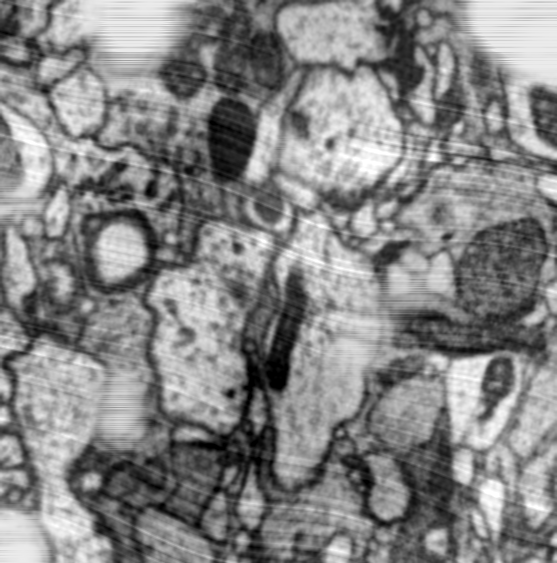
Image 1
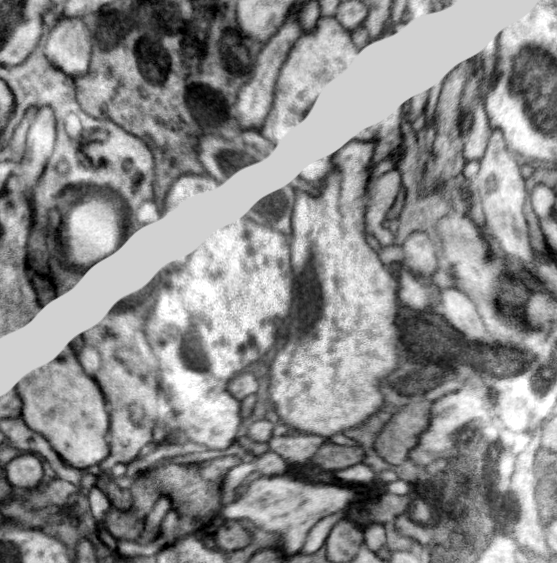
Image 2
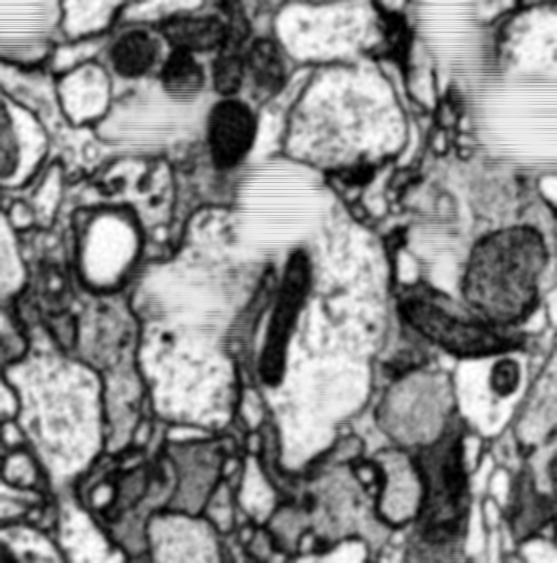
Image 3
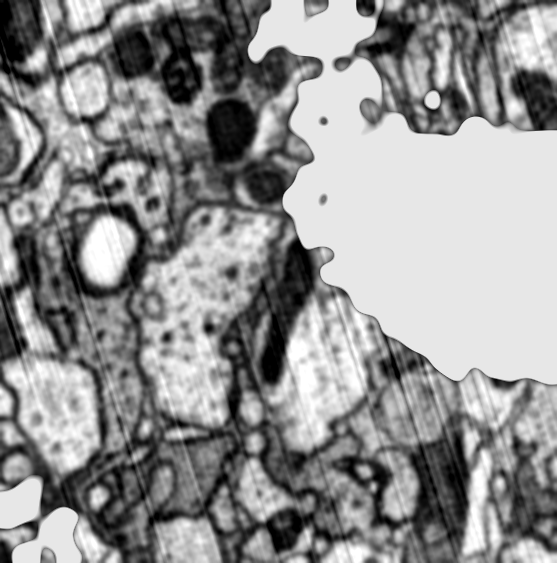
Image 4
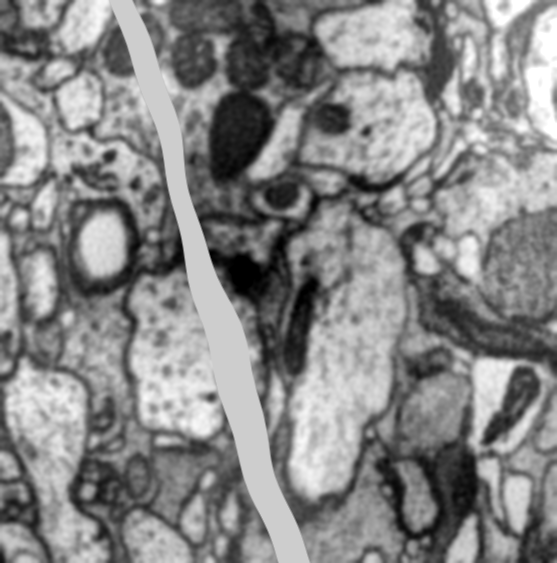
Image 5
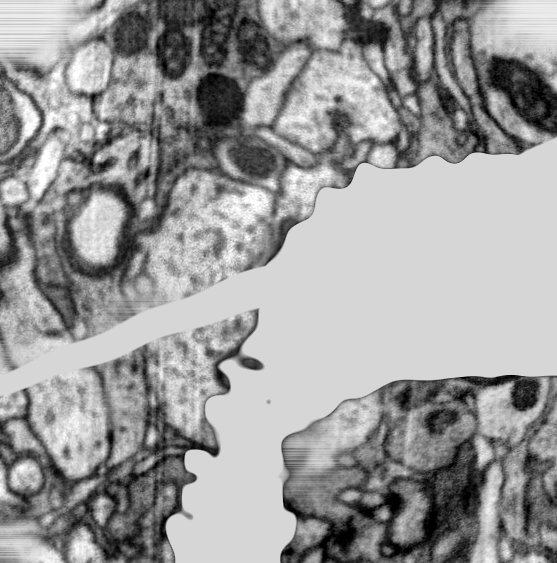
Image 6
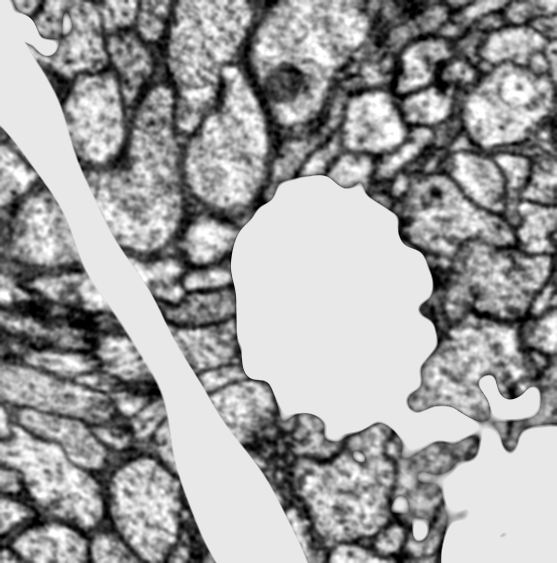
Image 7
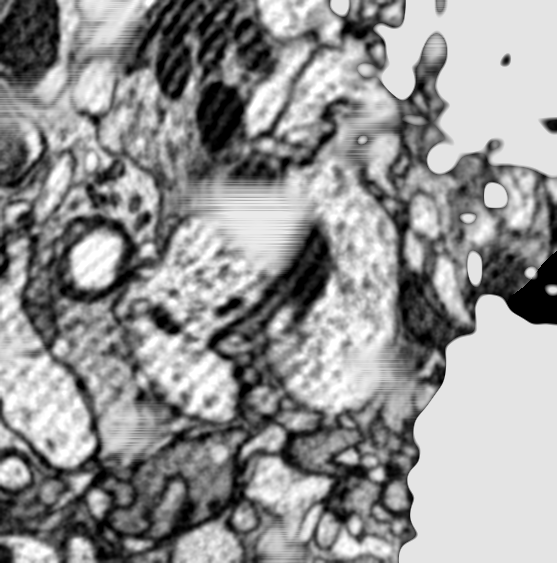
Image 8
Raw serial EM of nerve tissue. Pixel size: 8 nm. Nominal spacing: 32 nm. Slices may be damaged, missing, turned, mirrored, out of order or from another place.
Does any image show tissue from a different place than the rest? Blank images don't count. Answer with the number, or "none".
7

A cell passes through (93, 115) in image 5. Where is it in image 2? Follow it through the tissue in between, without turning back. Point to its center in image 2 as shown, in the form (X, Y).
(70, 48)

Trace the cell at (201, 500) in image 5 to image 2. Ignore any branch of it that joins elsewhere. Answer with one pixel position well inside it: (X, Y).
(229, 538)

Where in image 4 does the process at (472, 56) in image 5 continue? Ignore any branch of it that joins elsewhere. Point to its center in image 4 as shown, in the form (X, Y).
(443, 56)

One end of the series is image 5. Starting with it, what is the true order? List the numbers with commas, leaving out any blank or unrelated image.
5, 1, 3, 4, 6, 8, 2

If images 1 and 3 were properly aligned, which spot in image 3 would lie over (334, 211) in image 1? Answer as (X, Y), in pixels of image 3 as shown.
(343, 191)

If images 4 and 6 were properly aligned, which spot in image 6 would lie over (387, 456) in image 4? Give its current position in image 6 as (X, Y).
(398, 485)

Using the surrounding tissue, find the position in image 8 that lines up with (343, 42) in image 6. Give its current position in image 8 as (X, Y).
(347, 42)

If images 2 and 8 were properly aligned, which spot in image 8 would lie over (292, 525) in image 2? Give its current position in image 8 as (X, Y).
(290, 510)

